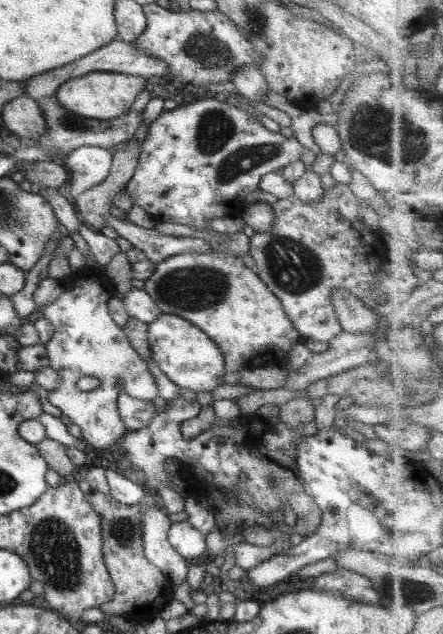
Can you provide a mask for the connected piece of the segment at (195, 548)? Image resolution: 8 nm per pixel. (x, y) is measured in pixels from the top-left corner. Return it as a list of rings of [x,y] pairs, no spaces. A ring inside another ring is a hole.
[[[186,520],[169,525],[167,540],[172,549],[185,560],[199,557],[206,551],[204,535]]]

